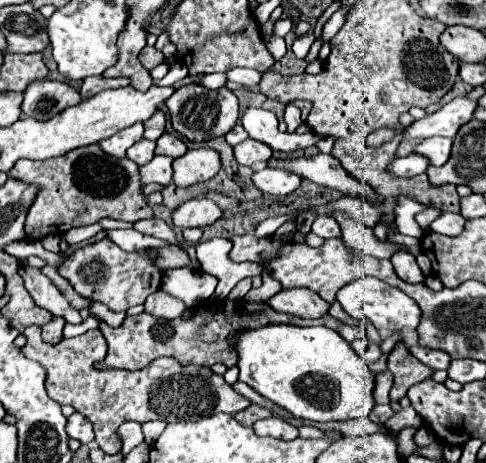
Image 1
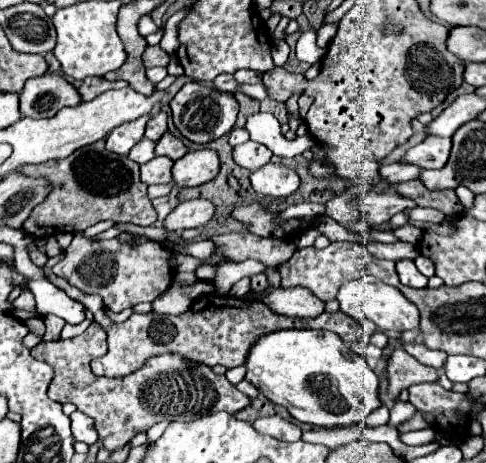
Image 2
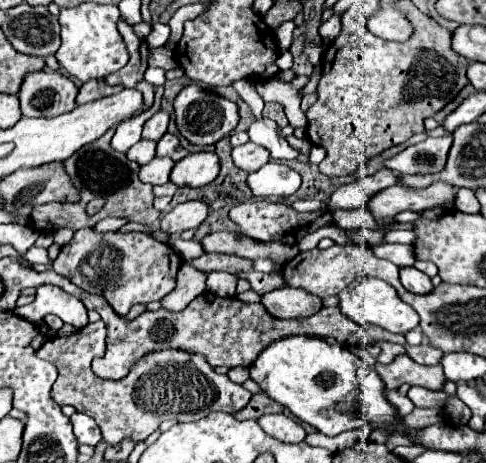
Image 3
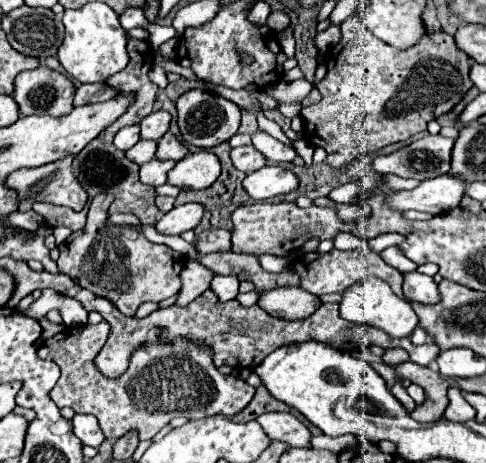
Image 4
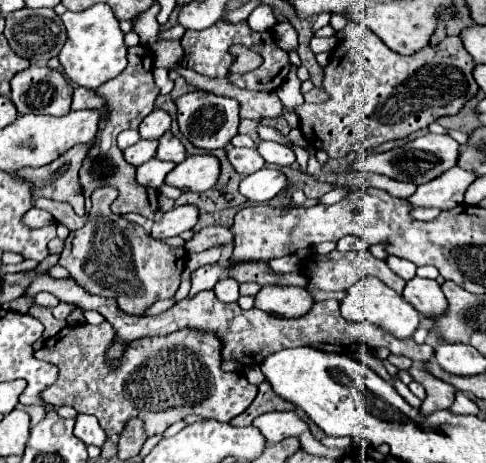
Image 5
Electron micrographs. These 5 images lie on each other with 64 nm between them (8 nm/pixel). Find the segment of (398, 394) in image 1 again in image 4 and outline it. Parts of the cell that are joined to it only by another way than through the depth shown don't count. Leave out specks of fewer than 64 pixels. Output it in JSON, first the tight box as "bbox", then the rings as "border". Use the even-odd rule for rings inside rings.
{"bbox":[372,362,452,420],"border":[[[414,362],[400,364],[396,368],[390,368],[385,363],[372,364],[372,368],[384,378],[388,388],[391,388],[397,377],[408,378],[418,386],[426,390],[426,398],[430,400],[430,420],[436,420],[440,414],[444,416],[444,410],[448,406],[448,388],[452,386],[446,378],[442,378],[438,372],[426,366],[418,366]]]}

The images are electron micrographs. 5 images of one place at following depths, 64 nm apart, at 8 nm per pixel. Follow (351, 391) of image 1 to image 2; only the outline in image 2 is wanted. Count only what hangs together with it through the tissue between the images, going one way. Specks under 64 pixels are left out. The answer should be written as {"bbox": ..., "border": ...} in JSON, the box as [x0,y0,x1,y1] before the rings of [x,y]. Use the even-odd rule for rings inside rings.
{"bbox":[246,332,382,430],"border":[[[272,332],[252,346],[246,368],[246,380],[270,402],[284,406],[292,418],[324,426],[326,430],[360,424],[382,406],[378,398],[378,376],[334,332]]]}

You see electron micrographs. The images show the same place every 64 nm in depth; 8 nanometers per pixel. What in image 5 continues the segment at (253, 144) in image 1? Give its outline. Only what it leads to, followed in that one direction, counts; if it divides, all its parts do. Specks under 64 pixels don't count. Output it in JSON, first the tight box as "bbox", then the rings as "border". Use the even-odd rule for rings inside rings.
{"bbox":[228,148,266,176],"border":[[[230,148],[228,160],[234,166],[234,170],[242,176],[254,174],[256,170],[260,170],[266,164],[256,148]]]}

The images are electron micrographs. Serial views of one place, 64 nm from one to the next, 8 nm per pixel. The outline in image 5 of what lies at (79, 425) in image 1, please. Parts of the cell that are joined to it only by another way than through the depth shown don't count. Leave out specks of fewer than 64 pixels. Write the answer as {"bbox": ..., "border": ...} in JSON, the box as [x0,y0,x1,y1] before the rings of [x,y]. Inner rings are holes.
{"bbox":[74,414,106,446],"border":[[[78,414],[76,416],[76,426],[74,426],[74,434],[76,438],[80,438],[86,446],[94,444],[94,446],[102,446],[106,442],[106,432],[100,428],[98,420],[94,416],[86,416],[86,414]]]}

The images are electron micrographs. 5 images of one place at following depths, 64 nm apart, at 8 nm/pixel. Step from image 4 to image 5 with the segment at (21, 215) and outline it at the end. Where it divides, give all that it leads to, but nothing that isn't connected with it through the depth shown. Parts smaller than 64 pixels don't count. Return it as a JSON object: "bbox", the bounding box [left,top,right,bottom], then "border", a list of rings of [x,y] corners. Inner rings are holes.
{"bbox":[24,208,54,228],"border":[[[32,208],[32,210],[26,212],[24,222],[26,222],[26,226],[30,226],[30,228],[42,228],[42,226],[46,226],[46,224],[54,224],[54,216],[52,216],[50,212],[46,212],[46,210]]]}

